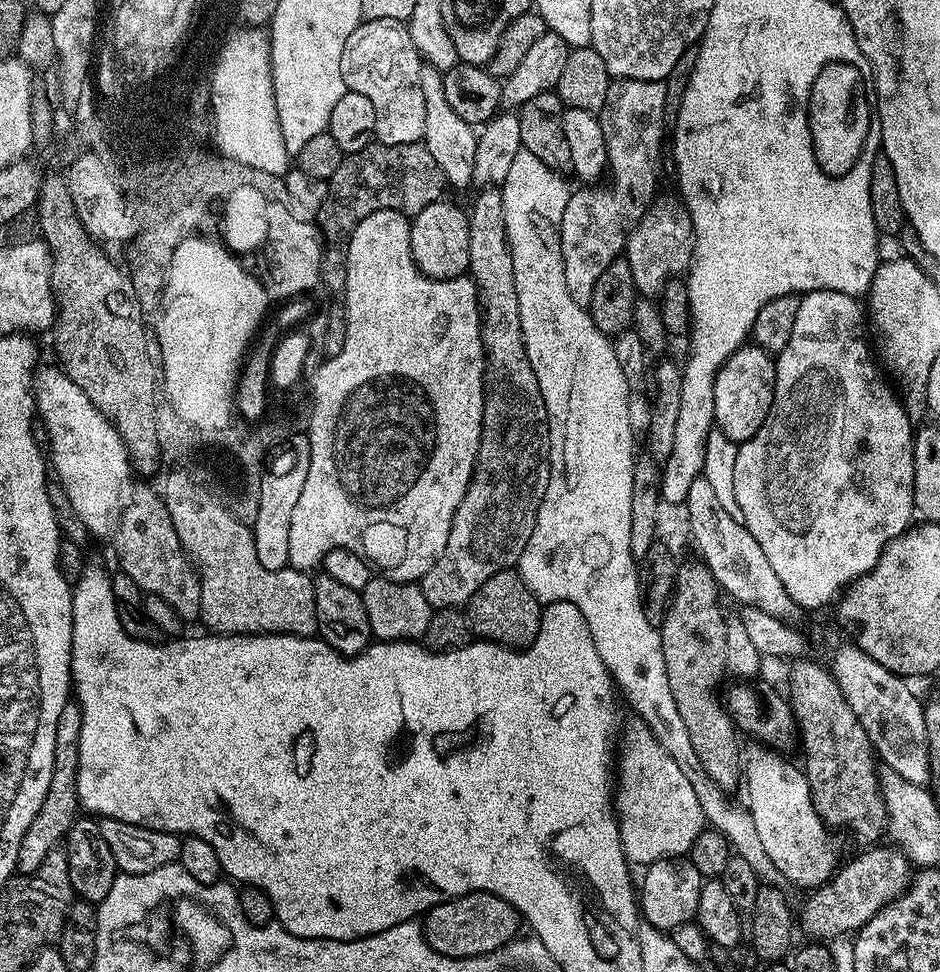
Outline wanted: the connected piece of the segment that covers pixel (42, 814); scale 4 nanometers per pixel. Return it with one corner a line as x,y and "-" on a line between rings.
70,702
62,706
58,731
54,733
54,774
50,774
50,790
46,790
46,799
38,814
34,814
34,822
26,826
26,834
22,834
22,846
18,846
16,872
21,876
38,870
38,866
46,862
50,850
61,847
70,826
81,811
78,798
78,734
82,734
82,710
79,704

